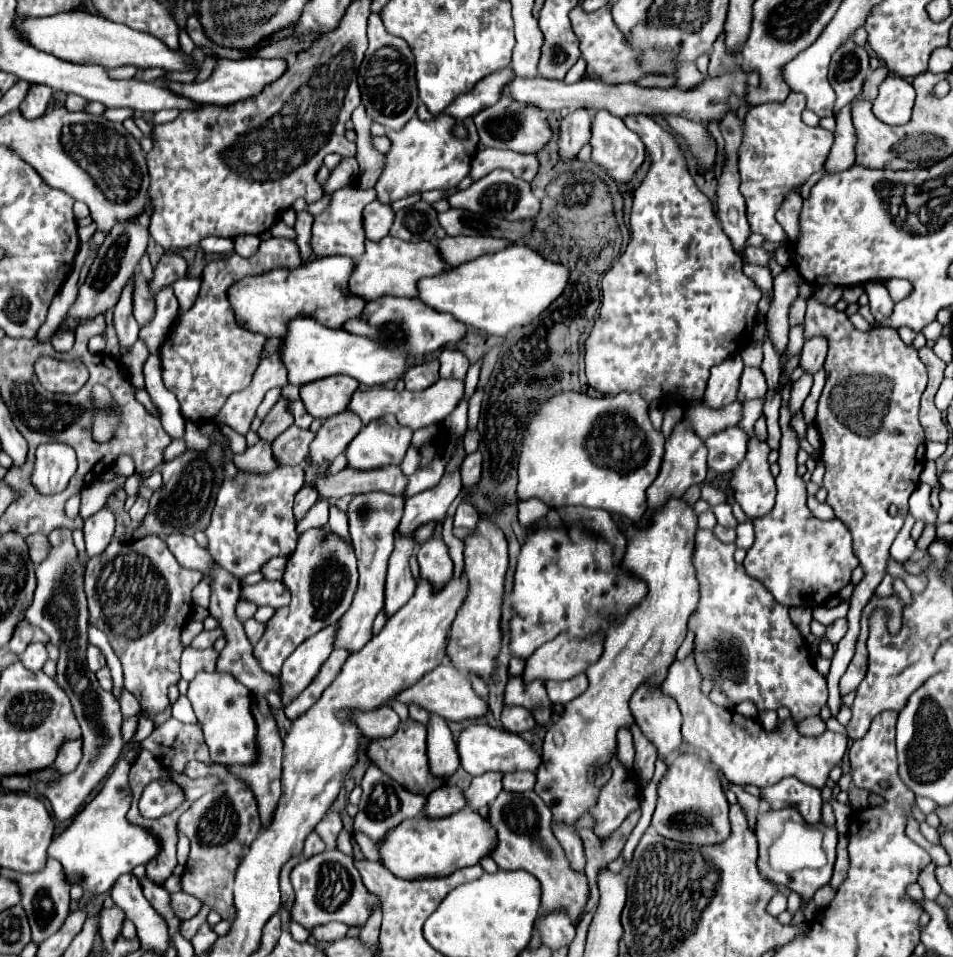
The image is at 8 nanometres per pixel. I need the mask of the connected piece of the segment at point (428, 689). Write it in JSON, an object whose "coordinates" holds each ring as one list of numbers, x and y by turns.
{"coordinates":[[439,665,437,669,433,669,429,675,425,675,419,683,415,683,413,687,397,693,397,697,393,697,391,701,383,703,383,705,393,705,395,701,405,703,405,705,419,705,429,713,441,715,447,721,463,721,463,719,471,719,471,717,481,717,487,713,487,701,479,699,471,687,471,681,467,675,463,675,461,671,453,669,453,665]]}

